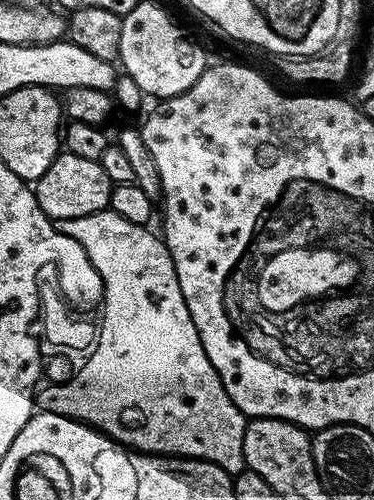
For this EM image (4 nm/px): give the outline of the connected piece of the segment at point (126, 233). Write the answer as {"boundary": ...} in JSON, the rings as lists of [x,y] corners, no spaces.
{"boundary":[[[109,208],[96,212],[92,216],[60,218],[57,219],[56,225],[60,233],[64,236],[72,236],[72,240],[76,240],[82,245],[86,253],[86,259],[93,264],[98,275],[102,277],[103,294],[110,290],[110,310],[114,310],[114,338],[103,338],[99,334],[96,340],[91,338],[90,327],[92,326],[86,326],[86,322],[74,322],[74,318],[66,318],[66,310],[62,310],[62,302],[58,302],[58,298],[54,298],[54,294],[50,294],[50,298],[46,298],[46,314],[50,314],[50,318],[58,318],[58,326],[62,326],[62,330],[54,330],[54,342],[66,342],[66,346],[86,346],[86,342],[94,346],[96,342],[102,348],[102,354],[98,354],[98,358],[89,355],[94,359],[94,378],[90,378],[90,390],[86,390],[86,394],[70,394],[70,390],[50,390],[42,398],[42,405],[39,406],[38,410],[47,414],[68,416],[76,419],[77,422],[84,422],[96,430],[101,430],[102,433],[113,438],[115,442],[120,442],[123,446],[133,448],[139,452],[180,458],[201,458],[203,462],[217,462],[219,468],[225,470],[231,476],[243,473],[242,449],[244,448],[244,436],[246,435],[248,419],[245,414],[240,412],[240,408],[236,408],[236,404],[232,404],[232,400],[228,396],[216,368],[212,368],[212,364],[204,352],[200,332],[196,332],[196,324],[192,324],[192,316],[188,312],[184,292],[180,292],[180,280],[176,280],[176,268],[172,264],[172,256],[168,252],[165,241],[155,231],[154,235],[153,229],[132,224],[132,220],[124,220],[124,216],[116,216],[116,212],[112,212]]]}

